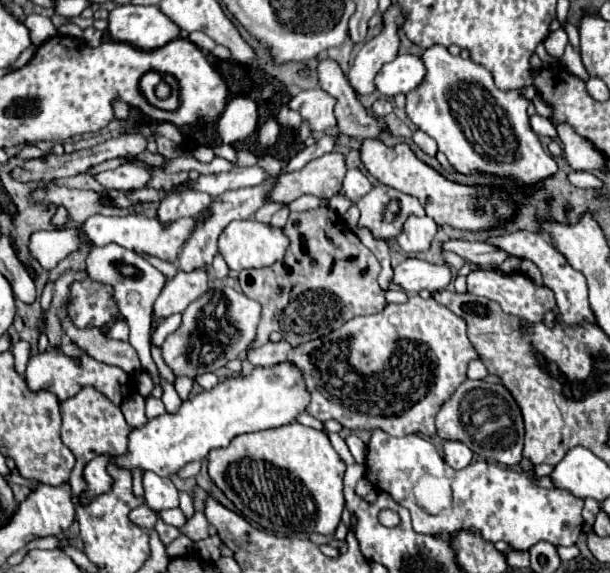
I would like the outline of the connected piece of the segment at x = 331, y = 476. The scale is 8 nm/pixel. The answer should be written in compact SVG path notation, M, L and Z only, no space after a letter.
M299 422L287 426L239 434L227 448L211 450L207 456L213 484L247 518L275 534L319 532L333 534L343 512L345 462L329 438Z

